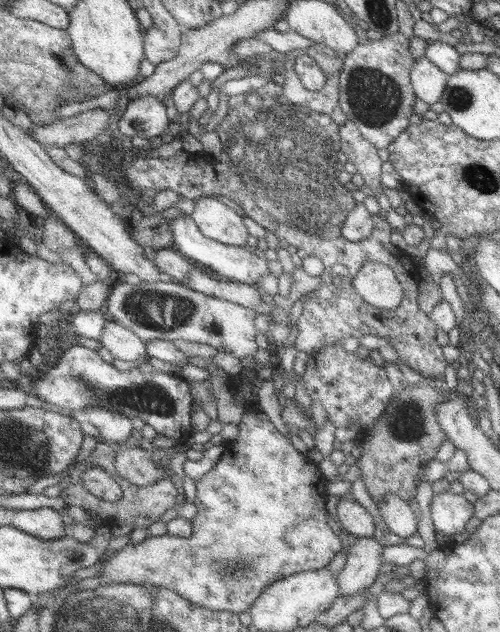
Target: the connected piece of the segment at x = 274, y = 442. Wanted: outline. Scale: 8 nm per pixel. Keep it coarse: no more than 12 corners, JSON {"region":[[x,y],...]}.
{"region":[[247,412],[189,538],[112,554],[102,585],[243,614],[347,548],[319,457]]}

